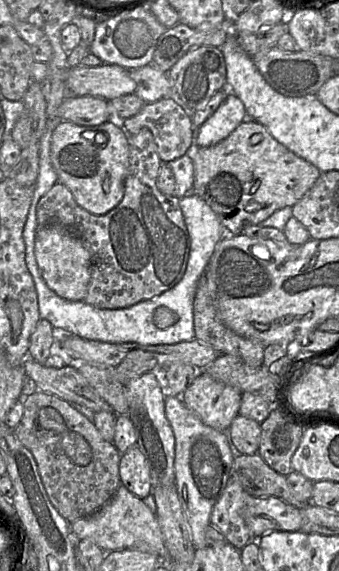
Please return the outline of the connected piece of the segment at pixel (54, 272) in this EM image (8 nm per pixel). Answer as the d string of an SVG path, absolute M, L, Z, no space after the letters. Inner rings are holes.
M61 225L39 227L35 236L35 256L47 286L58 296L69 301L83 301L90 283L90 254L72 230Z

